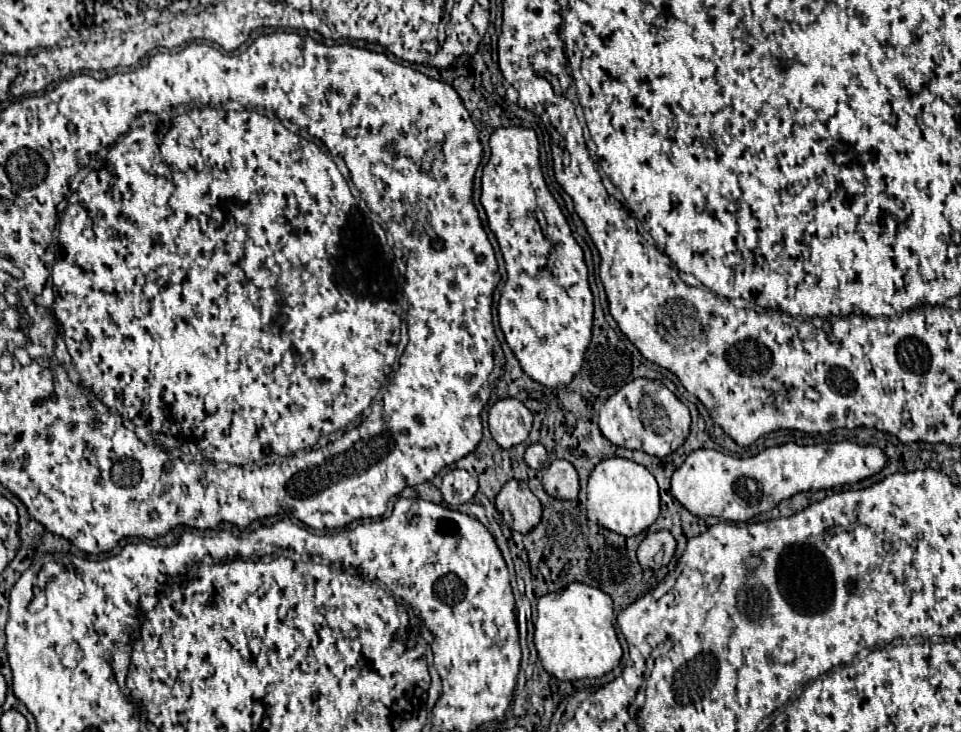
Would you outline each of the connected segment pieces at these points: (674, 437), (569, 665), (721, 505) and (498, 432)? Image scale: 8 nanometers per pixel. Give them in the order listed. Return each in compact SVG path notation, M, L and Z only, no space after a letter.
M635 379L627 383L611 395L599 411L599 429L613 445L631 451L645 451L657 457L667 457L681 447L689 435L689 425L689 409L661 381L651 379Z
M571 583L561 593L543 595L537 603L534 644L549 675L559 681L603 677L621 661L621 645L613 627L613 601L607 593Z
M849 441L809 447L787 443L781 447L769 447L763 453L747 459L735 459L713 449L697 449L673 473L671 493L687 511L697 517L713 515L727 521L743 523L759 513L773 509L783 499L789 499L795 493L853 485L879 473L885 465L887 455L879 447L861 447Z
M501 399L489 409L491 437L503 449L523 443L529 437L531 423L531 411L517 399Z

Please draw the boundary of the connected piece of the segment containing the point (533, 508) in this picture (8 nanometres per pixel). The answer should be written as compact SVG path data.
M507 481L495 497L497 511L517 533L529 533L541 521L541 503L525 481Z

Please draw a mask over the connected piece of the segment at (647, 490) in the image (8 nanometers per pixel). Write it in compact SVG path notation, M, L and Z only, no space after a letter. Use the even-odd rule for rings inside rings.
M613 457L605 459L595 465L589 485L587 485L587 509L593 511L597 523L609 531L615 531L623 537L639 535L641 531L649 529L655 519L659 517L661 503L659 503L659 487L653 473L629 459Z

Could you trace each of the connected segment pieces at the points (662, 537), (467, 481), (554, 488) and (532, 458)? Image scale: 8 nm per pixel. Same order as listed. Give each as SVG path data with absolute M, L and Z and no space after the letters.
M665 529L647 535L637 549L637 557L639 557L641 567L661 569L663 565L667 565L671 561L675 547L677 547L675 537Z
M451 469L443 477L441 493L449 507L457 507L473 499L473 495L477 493L477 479L471 477L465 469Z
M555 459L543 475L543 487L555 499L575 499L579 493L575 467L565 459Z
M533 443L527 447L525 451L525 463L531 467L531 469L541 469L547 461L547 451L541 443Z

